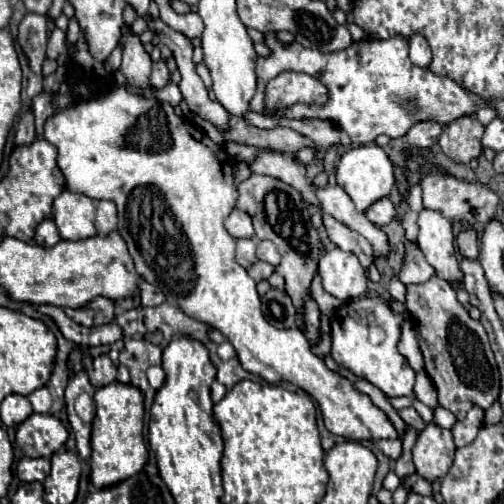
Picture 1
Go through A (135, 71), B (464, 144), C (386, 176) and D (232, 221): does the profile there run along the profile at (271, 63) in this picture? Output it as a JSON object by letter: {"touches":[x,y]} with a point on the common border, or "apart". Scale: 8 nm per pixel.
{"A":"apart","B":{"touches":[459,118]},"C":{"touches":[362,144]},"D":"apart"}

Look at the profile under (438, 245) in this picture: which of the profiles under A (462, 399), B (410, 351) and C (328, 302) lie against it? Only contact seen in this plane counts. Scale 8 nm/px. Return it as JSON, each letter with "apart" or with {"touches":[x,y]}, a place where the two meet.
{"A":{"touches":[443,279]},"B":"apart","C":"apart"}

